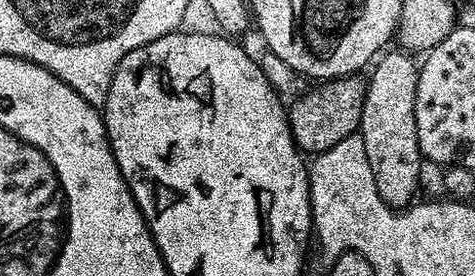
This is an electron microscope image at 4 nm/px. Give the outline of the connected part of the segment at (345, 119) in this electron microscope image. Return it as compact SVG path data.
M359 74L341 75L339 78L321 82L313 91L308 91L288 111L288 123L292 127L292 140L301 152L329 151L338 141L346 141L355 136L360 129L360 118L364 108L364 95L368 84Z

